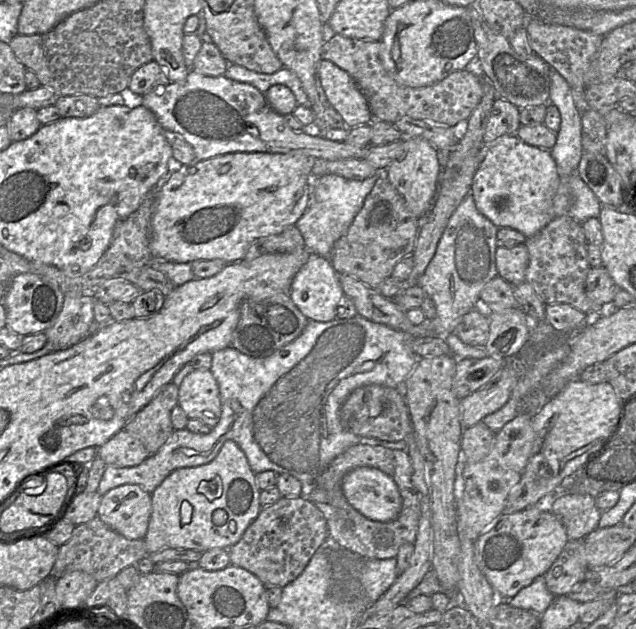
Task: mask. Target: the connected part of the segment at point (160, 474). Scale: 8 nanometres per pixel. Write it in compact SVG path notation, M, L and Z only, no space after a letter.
M356 315L352 318L339 319L335 318L332 321L328 322L319 322L309 320L307 325L301 334L294 339L289 344L285 345L281 349L275 351L273 354L266 357L251 357L246 354L241 353L237 349L228 346L224 349L214 351L211 354L211 367L210 371L214 376L220 393L220 402L221 402L221 416L218 423L211 428L210 432L207 434L199 434L189 431L188 429L174 430L168 440L160 447L160 449L154 454L150 454L142 463L132 467L115 467L112 465L106 465L104 473L100 479L97 492L103 496L110 489L115 488L124 484L136 484L142 487L142 489L150 494L159 486L162 481L174 470L184 467L196 467L211 462L219 453L221 447L226 441L235 442L238 447L244 452L247 461L249 463L252 471L260 473L263 471L274 471L276 474L289 474L297 478L304 486L305 490L313 488L315 486L315 480L318 476L327 468L327 466L334 460L339 454L344 452L349 447L356 445L358 443L372 443L373 445L379 445L386 447L387 449L392 450L401 450L408 453L408 442L406 440L401 440L398 442L388 442L381 440L362 440L359 436L347 431L341 424L339 420L339 410L350 395L355 389L366 386L366 385L382 385L393 388L400 388L403 385L406 378L413 371L414 367L417 364L418 356L413 352L410 347L411 338L424 338L424 337L413 337L412 335L388 327L384 324L379 324L372 322L364 317Z

